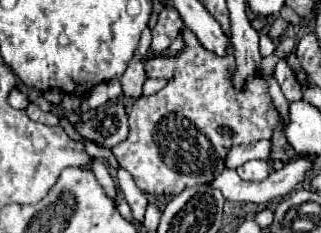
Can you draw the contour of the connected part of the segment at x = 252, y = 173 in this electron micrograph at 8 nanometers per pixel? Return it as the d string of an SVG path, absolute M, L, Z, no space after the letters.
M249 160L237 170L237 174L243 180L265 180L269 176L269 164L265 160Z

